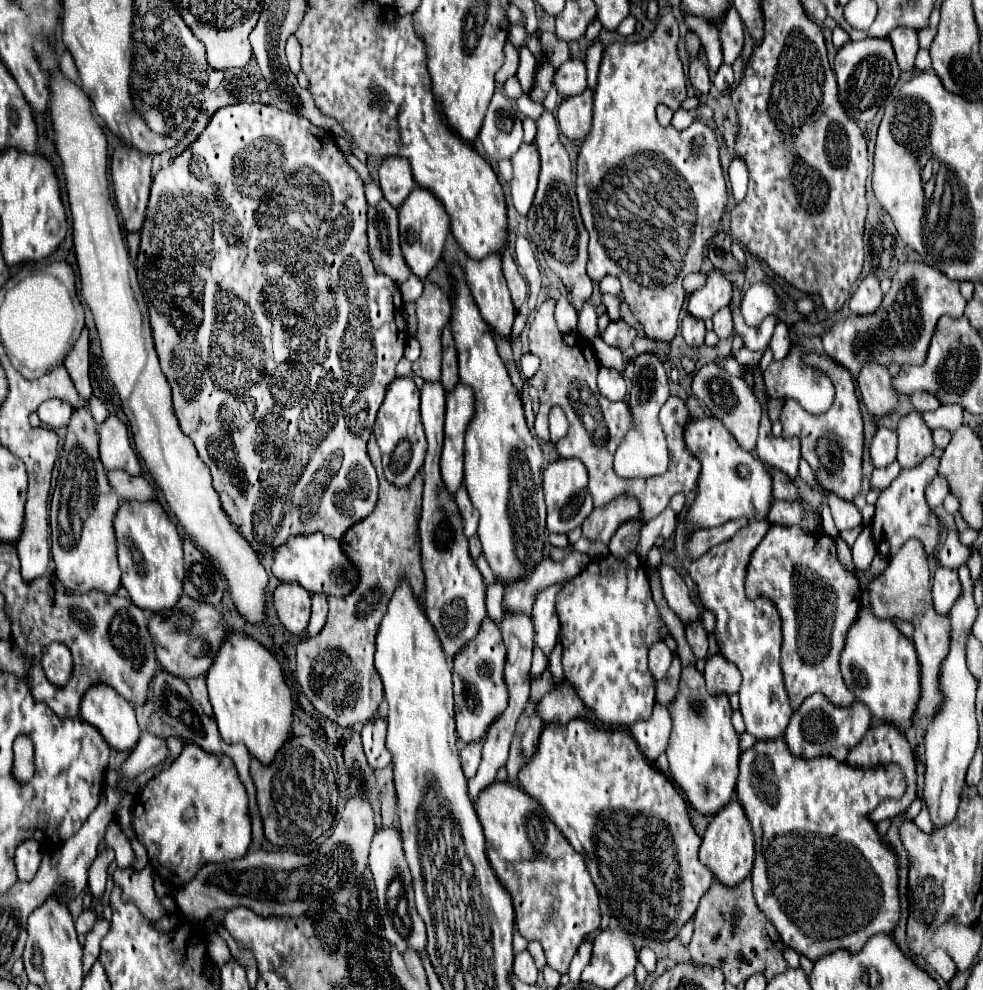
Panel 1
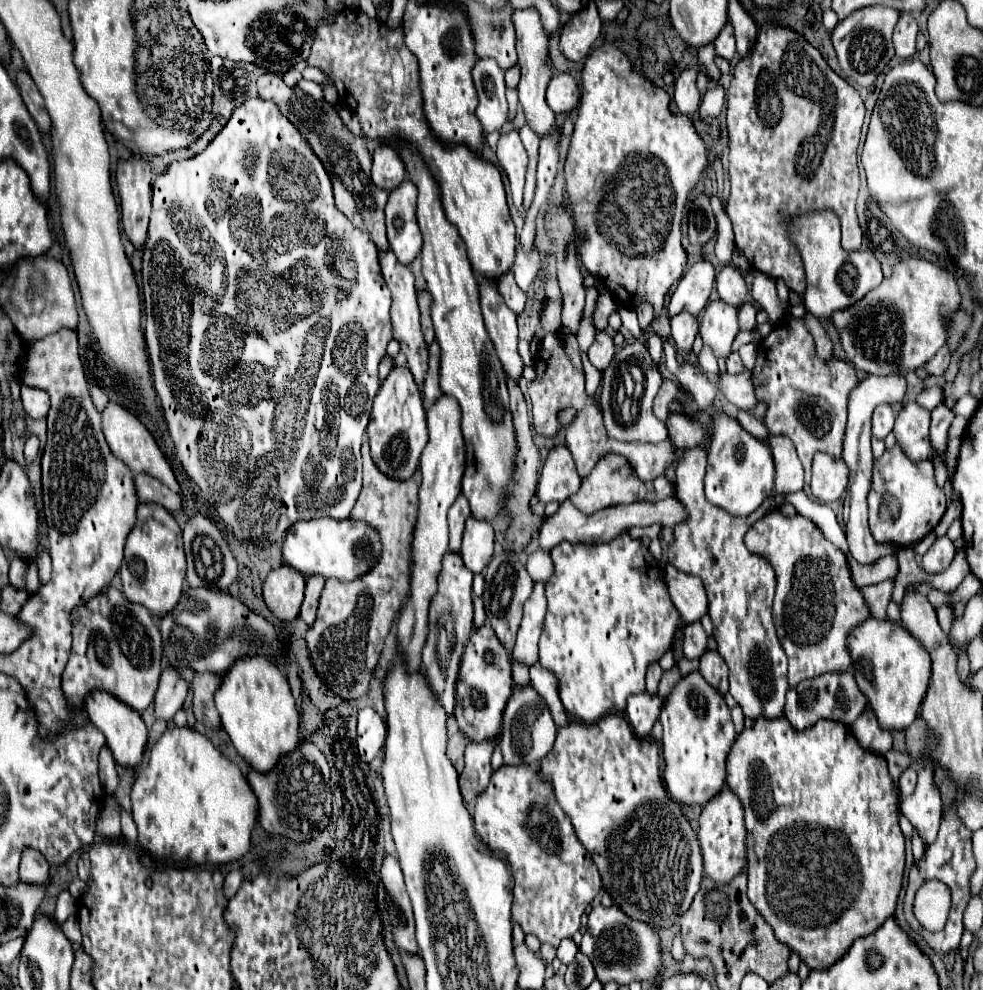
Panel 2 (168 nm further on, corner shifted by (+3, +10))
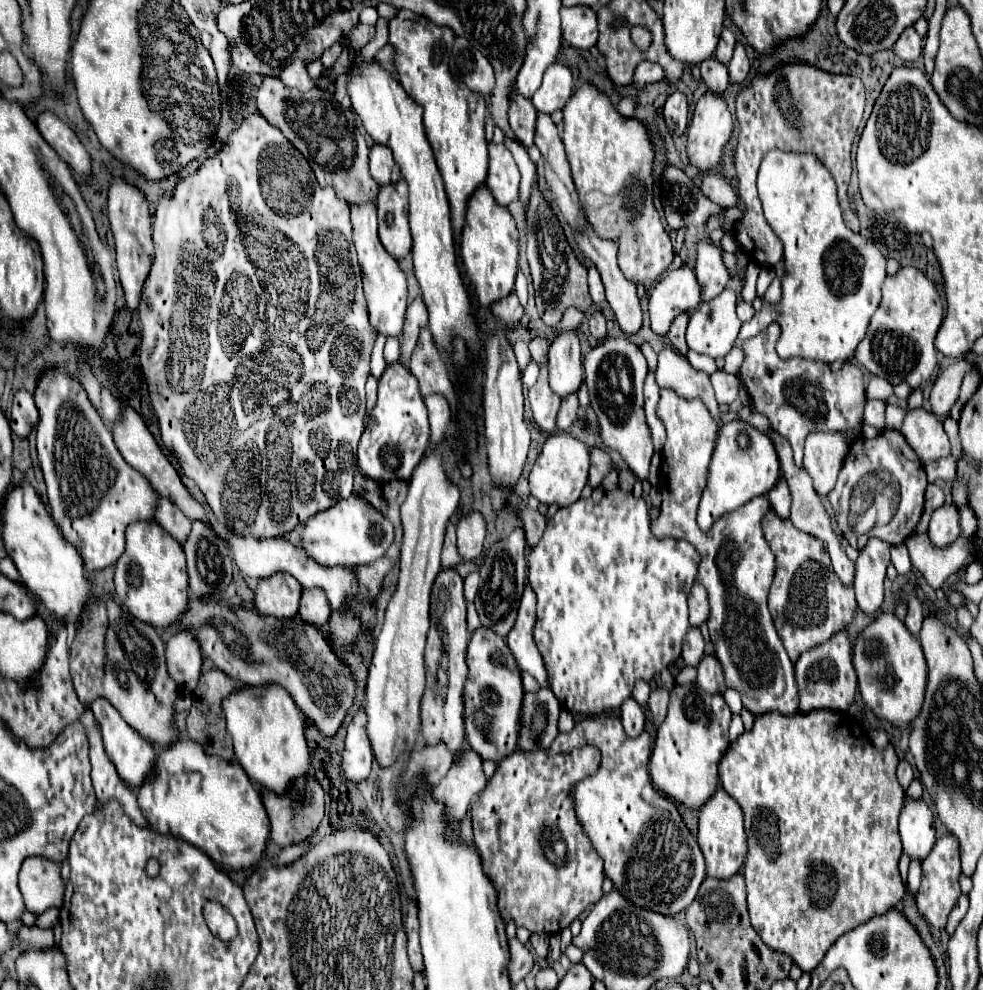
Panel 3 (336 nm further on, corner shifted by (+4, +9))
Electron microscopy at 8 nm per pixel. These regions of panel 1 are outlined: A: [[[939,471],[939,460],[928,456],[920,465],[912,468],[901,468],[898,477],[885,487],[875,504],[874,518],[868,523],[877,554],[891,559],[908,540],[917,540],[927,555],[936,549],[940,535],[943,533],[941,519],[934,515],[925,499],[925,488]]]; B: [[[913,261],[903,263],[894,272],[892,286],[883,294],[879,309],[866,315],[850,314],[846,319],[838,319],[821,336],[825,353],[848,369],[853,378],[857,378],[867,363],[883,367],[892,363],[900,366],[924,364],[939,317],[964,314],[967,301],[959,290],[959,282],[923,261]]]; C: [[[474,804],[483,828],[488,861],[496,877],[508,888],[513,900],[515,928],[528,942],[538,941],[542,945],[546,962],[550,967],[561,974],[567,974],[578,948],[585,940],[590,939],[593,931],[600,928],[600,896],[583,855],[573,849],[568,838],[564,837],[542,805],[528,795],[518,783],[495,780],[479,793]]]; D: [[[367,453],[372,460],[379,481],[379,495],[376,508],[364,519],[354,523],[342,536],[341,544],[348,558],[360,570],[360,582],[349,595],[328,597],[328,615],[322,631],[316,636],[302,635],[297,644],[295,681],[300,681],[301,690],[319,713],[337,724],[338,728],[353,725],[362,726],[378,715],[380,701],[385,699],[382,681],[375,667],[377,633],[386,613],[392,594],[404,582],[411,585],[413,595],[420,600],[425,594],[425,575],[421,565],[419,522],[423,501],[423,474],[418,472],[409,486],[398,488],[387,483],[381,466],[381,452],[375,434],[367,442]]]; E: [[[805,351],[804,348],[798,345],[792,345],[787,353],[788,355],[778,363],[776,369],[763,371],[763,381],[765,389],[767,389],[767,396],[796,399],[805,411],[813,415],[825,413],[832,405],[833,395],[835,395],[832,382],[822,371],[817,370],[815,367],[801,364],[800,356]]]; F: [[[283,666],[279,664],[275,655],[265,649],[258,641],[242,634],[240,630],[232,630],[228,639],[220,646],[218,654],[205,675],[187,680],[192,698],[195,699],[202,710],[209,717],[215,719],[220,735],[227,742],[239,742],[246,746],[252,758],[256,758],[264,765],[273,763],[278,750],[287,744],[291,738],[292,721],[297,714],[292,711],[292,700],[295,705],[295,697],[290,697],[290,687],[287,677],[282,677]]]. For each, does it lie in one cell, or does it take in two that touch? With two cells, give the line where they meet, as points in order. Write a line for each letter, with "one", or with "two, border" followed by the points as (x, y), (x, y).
A: one
B: one
C: one
D: one
E: one
F: two, border (205, 675), (205, 685), (213, 716)

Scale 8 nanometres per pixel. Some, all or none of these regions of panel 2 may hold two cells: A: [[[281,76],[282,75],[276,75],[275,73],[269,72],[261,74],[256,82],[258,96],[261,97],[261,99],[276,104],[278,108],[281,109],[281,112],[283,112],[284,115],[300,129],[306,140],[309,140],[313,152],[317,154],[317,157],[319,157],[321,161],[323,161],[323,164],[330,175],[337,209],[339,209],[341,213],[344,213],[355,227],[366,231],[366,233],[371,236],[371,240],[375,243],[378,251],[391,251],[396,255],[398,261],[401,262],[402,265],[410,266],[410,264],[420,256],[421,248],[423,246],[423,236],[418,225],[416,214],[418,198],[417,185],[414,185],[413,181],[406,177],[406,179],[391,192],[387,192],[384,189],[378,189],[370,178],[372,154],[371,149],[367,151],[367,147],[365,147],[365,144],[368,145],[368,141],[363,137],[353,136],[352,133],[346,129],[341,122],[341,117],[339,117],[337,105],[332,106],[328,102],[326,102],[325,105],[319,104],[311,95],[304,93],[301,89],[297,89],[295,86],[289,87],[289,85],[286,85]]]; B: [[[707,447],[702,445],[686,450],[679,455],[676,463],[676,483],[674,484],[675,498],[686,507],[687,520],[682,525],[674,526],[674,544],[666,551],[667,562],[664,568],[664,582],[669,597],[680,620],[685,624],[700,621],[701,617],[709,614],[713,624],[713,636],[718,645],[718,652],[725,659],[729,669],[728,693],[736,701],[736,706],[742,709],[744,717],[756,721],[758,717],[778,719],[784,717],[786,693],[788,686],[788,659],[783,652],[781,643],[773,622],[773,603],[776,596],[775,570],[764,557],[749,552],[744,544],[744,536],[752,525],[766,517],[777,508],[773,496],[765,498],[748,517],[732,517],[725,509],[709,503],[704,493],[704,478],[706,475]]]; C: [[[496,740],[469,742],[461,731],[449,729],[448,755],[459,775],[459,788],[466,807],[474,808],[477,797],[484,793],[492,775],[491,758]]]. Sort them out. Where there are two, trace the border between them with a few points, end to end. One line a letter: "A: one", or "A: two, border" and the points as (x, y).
A: two, border (389, 192), (384, 206), (384, 225), (390, 250)
B: two, border (667, 563), (672, 564), (682, 572), (693, 574), (702, 582), (706, 594), (708, 612)
C: two, border (470, 742), (464, 751), (463, 768), (460, 774)

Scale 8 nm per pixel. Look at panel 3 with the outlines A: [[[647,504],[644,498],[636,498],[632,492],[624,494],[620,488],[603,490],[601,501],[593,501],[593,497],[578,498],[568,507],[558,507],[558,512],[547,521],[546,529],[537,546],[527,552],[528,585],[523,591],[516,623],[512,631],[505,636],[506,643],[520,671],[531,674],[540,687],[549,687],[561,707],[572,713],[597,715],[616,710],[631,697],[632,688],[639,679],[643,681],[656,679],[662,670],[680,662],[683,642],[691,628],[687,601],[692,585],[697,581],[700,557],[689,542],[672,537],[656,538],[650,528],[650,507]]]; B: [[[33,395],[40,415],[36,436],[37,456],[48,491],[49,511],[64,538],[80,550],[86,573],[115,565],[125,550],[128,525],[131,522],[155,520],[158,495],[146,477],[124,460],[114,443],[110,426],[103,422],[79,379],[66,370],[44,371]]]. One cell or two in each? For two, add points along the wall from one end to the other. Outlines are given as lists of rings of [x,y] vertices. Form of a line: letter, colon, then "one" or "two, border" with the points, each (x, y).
A: two, border (529, 584), (536, 601), (536, 618), (532, 636), (543, 659), (549, 686)
B: one

